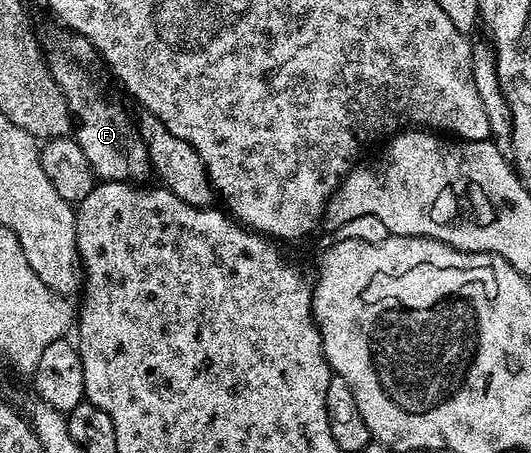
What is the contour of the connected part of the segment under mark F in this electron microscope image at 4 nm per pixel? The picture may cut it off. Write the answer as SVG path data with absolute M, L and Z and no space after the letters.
M61 31L54 33L47 41L44 41L44 56L47 65L50 66L50 74L56 79L56 83L66 96L66 102L70 108L73 120L76 122L76 140L79 147L84 151L88 163L92 167L95 178L102 181L129 181L131 183L142 183L147 176L151 176L150 156L141 136L136 132L135 122L126 114L126 109L118 101L102 94L96 78L90 74L89 65L96 61L94 44L87 37L81 37L73 31Z

